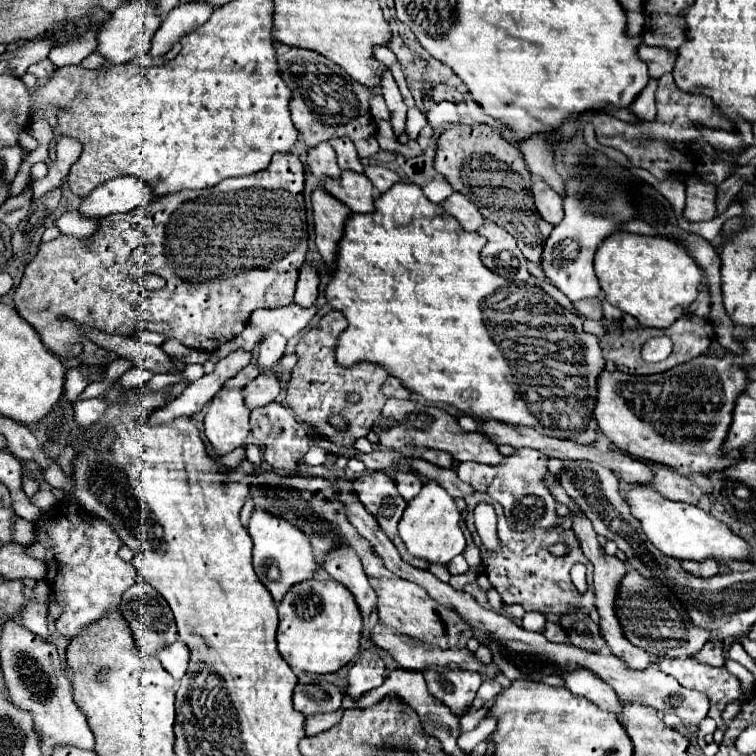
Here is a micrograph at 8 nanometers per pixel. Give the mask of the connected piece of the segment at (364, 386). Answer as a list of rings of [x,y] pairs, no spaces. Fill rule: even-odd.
[[[333,310],[321,318],[317,328],[309,330],[301,338],[301,342],[297,344],[297,352],[295,352],[299,362],[295,364],[291,372],[291,382],[287,386],[285,402],[297,414],[297,418],[309,424],[313,430],[317,430],[319,436],[329,436],[331,442],[337,446],[353,446],[357,438],[369,434],[373,422],[381,416],[381,408],[387,400],[381,394],[381,384],[387,380],[389,374],[379,364],[371,364],[371,362],[359,362],[351,368],[339,366],[335,360],[335,342],[339,338],[339,330],[343,328],[347,328],[345,316]],[[349,392],[361,394],[361,402],[349,404],[345,400]],[[331,414],[341,414],[349,420],[351,436],[339,436],[339,432],[327,424],[327,418]]]

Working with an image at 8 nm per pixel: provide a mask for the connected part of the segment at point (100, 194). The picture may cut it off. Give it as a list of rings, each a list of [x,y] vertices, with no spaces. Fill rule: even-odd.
[[[135,176],[113,178],[95,188],[83,202],[79,212],[93,218],[103,218],[117,212],[131,212],[139,206],[147,206],[155,198],[151,186]]]

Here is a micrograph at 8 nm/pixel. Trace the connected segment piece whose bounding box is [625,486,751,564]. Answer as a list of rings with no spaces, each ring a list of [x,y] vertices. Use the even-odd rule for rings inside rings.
[[[633,486],[627,492],[625,502],[629,504],[631,514],[641,522],[643,534],[651,540],[651,544],[655,544],[655,548],[659,548],[663,554],[671,558],[699,562],[699,560],[713,556],[717,562],[727,564],[731,560],[745,562],[749,556],[751,548],[743,538],[735,536],[723,522],[719,522],[709,512],[697,506],[667,500],[651,486]]]

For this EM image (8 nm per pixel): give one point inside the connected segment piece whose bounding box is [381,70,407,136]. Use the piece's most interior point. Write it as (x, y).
(389, 89)

